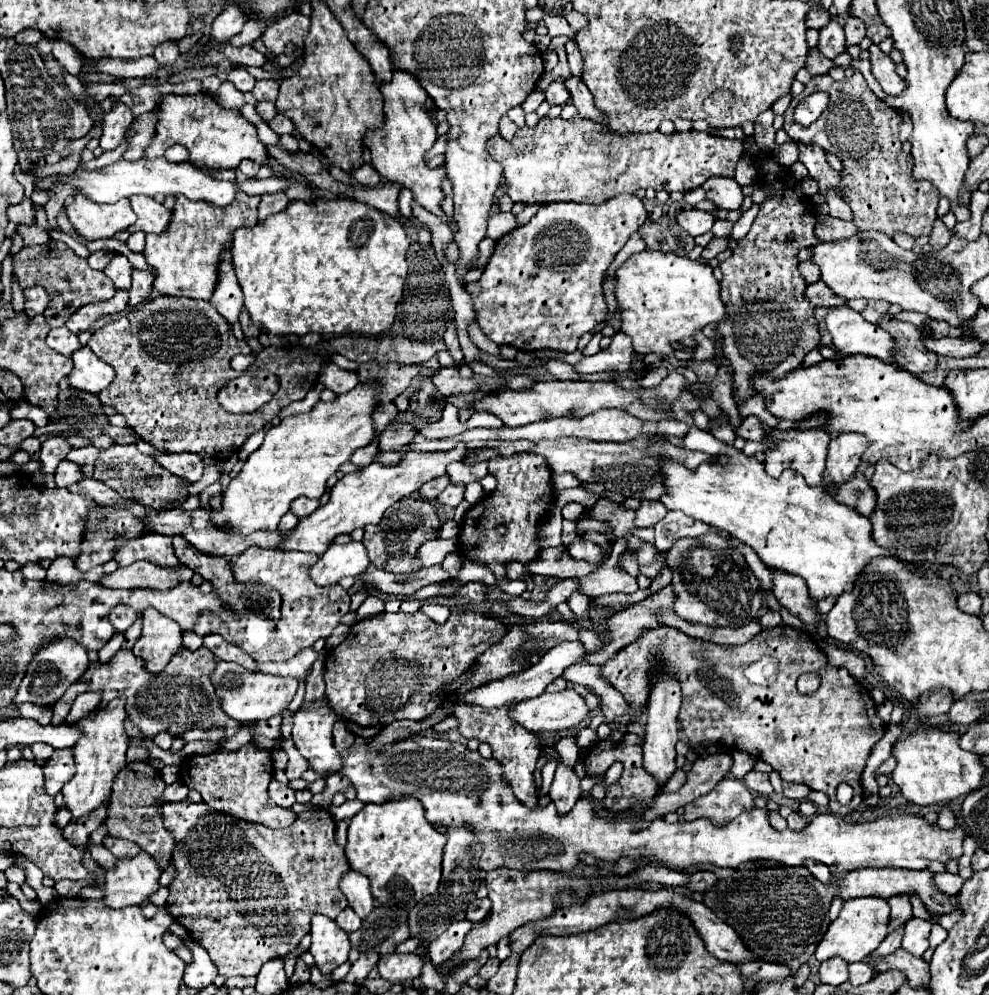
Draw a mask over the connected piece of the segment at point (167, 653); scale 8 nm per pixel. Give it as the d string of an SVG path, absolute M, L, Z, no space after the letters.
M146 608L142 614L142 622L142 636L134 644L132 652L138 658L144 658L148 668L160 672L164 664L168 664L172 654L182 646L182 630L174 620L162 616L156 608Z

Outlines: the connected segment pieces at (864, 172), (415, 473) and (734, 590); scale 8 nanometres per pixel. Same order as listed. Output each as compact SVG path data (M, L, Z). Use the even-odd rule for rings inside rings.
M854 72L852 78L846 78L846 80L832 80L828 74L822 74L822 76L816 76L810 84L806 84L802 96L794 96L788 110L784 112L784 132L794 138L794 140L800 140L808 146L820 146L824 152L828 154L836 154L838 158L844 160L844 178L842 178L842 184L844 184L844 196L846 196L846 202L848 206L852 208L852 222L858 226L858 230L876 230L876 232L884 232L886 236L894 238L898 232L904 232L912 238L918 238L918 236L930 236L932 232L932 224L936 220L936 208L938 208L938 196L934 196L934 188L930 188L930 184L914 184L914 178L910 176L912 172L912 166L914 166L914 158L910 154L906 154L902 150L902 142L898 138L898 132L900 132L900 126L902 126L902 116L898 114L896 108L890 108L886 106L866 84L862 72ZM812 92L828 92L830 94L830 102L832 102L832 112L824 112L824 116L820 116L816 122L814 122L814 128L800 128L800 126L794 126L794 120L792 120L792 112L794 112L794 106L806 98L806 94L812 94Z
M464 444L448 450L448 452L420 452L420 450L406 450L398 464L382 464L380 460L342 476L336 480L330 492L330 500L320 506L314 514L302 518L292 534L278 546L282 550L300 550L300 552L314 552L322 554L332 544L334 536L350 534L354 528L364 528L366 524L378 524L384 516L386 508L390 508L400 498L412 494L422 484L434 480L434 476L444 476L446 466L450 462L462 460L468 448Z
M708 532L698 538L682 538L668 550L666 564L674 572L672 584L678 594L674 612L682 620L690 624L704 624L708 628L720 628L752 622L758 616L758 610L762 608L760 584L748 568L744 556L728 546L726 534Z

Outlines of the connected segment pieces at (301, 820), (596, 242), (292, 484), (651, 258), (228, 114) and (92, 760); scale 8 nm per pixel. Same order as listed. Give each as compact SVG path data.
M182 800L182 802L168 802L162 806L162 814L166 816L166 826L174 832L174 838L178 840L178 848L174 848L174 862L176 862L176 878L172 880L172 884L168 886L170 888L170 896L168 896L168 902L166 902L166 908L168 912L172 914L172 918L182 924L192 940L200 942L200 946L206 948L206 952L210 954L212 962L216 964L218 968L218 974L230 978L230 976L256 976L262 968L262 964L266 964L268 960L274 960L274 958L286 958L286 954L290 954L292 950L296 950L298 942L302 940L302 936L308 934L310 930L310 918L314 912L320 912L328 918L336 918L340 910L344 910L348 906L346 902L346 896L344 892L340 890L340 880L344 878L344 874L350 870L346 858L344 858L344 850L338 846L336 842L336 822L332 818L332 814L326 810L326 808L312 808L312 810L306 810L302 814L296 816L296 820L292 822L292 826L288 828L282 828L282 830L270 830L262 824L252 824L252 822L244 822L244 820L236 820L236 818L230 818L226 816L226 822L222 820L214 820L216 812L206 806L206 804L192 804L190 800Z
M618 194L598 206L578 202L552 202L542 206L528 224L518 226L496 240L494 254L486 264L482 278L466 286L474 300L474 310L482 332L498 346L508 344L528 352L540 348L574 352L582 334L604 322L608 314L608 304L602 290L604 272L618 250L646 218L648 212L634 194Z
M368 380L368 382L358 382L356 388L352 388L346 394L338 394L334 402L318 402L310 412L298 414L298 416L288 416L280 422L280 426L272 426L266 432L266 438L258 450L250 454L250 458L244 462L242 470L236 474L234 482L228 484L228 488L222 492L222 510L212 512L212 522L222 528L230 526L230 530L240 532L240 534L250 534L254 530L276 530L278 520L288 512L290 502L298 496L308 496L308 498L320 498L326 492L328 478L336 474L338 466L348 462L350 456L370 444L376 436L374 430L374 412L380 410L382 398L380 398L380 388L384 384L380 380Z
M644 250L640 254L630 256L624 266L618 268L618 284L616 284L616 300L622 310L622 332L626 332L632 338L632 346L638 354L658 354L664 356L674 366L686 366L698 374L702 382L714 380L714 362L712 360L688 360L682 362L674 356L674 344L678 344L682 338L692 338L696 332L702 332L708 324L720 324L726 320L726 310L722 300L718 298L718 280L712 276L712 268L708 264L700 264L696 260L690 260L688 256L678 254L664 254L664 252L650 252Z
M200 92L194 96L176 96L168 94L162 98L158 116L158 136L154 136L154 144L146 150L146 158L158 158L172 144L182 144L190 152L190 160L198 160L198 164L206 164L212 170L236 168L244 158L254 160L258 164L266 164L268 152L266 146L258 140L256 126L248 122L238 110L222 108L212 94Z
M112 700L108 708L90 712L82 720L78 720L78 728L84 730L84 736L78 740L78 744L72 746L74 758L76 758L76 774L72 780L68 780L62 788L64 794L64 806L72 814L72 820L76 822L80 816L94 814L98 806L108 806L108 798L112 794L112 784L116 774L126 766L126 740L128 734L124 732L124 722L126 710L124 710L124 700Z

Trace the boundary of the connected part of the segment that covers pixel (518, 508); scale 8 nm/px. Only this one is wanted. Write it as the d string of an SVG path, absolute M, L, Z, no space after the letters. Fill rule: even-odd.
M514 454L510 458L492 458L488 464L488 470L498 480L498 486L480 502L470 506L464 514L458 534L458 552L462 558L478 560L488 566L494 572L496 580L508 580L508 562L516 560L528 564L538 556L538 528L550 518L550 508L554 506L556 492L550 486L552 472L546 460L538 454ZM496 524L506 524L508 532L504 536L498 536L494 532Z

